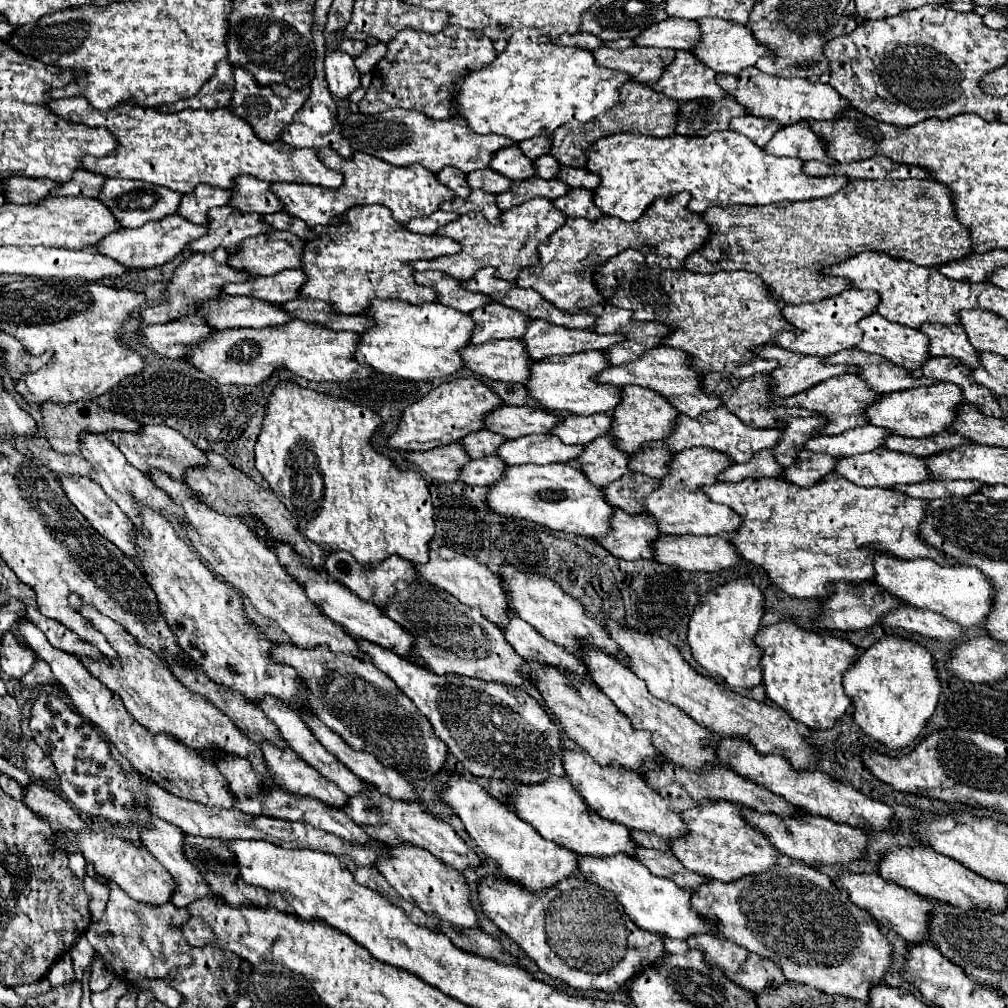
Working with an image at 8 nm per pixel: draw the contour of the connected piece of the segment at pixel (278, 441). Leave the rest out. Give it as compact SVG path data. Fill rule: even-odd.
M279 384L271 398L269 398L269 404L267 404L267 414L265 414L265 420L263 420L263 428L261 428L261 434L257 438L257 444L255 444L255 466L257 470L263 474L263 478L269 482L271 490L279 496L279 500L287 506L287 510L293 514L293 518L297 520L297 530L311 542L323 546L325 550L347 550L353 554L353 558L361 564L361 566L375 566L379 562L383 562L385 558L389 558L391 554L397 554L413 564L425 564L429 560L429 542L435 534L435 522L433 522L433 504L431 504L431 494L427 490L427 484L425 480L413 472L413 470L399 470L387 456L383 454L377 454L371 444L369 444L369 438L371 434L381 426L381 418L367 410L367 408L361 408L361 406L355 406L347 400L341 400L341 398L331 398L331 396L325 396L325 394L319 394L315 390L307 390L307 388L301 388L301 386L295 386L295 384Z

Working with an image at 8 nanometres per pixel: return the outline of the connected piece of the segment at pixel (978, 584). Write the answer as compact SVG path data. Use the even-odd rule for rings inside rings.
M873 552L873 582L907 606L923 608L945 616L961 626L979 626L991 610L993 586L989 578L971 566L941 566L931 558L903 560L891 552Z

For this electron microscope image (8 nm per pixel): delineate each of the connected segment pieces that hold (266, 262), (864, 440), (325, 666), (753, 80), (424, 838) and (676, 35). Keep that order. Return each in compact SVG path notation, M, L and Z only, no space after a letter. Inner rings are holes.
M265 232L239 244L237 252L227 258L231 268L243 268L253 276L269 276L283 272L285 268L299 268L299 256L303 256L305 240L289 232Z
M871 424L847 430L839 436L813 436L803 444L809 452L823 452L829 456L849 456L861 452L873 452L883 444L883 438L891 432L885 428L875 428Z
M295 644L275 646L273 658L281 664L291 664L299 672L299 678L305 682L305 686L309 690L307 698L309 698L313 714L327 728L331 728L335 734L339 734L353 750L373 754L381 764L397 770L411 782L415 782L415 780L427 782L435 774L441 772L441 768L447 760L447 746L435 736L429 720L415 708L415 704L371 660L357 660L357 658L343 656L343 654L331 654L327 648L303 650L303 648L297 648Z
M755 66L743 68L743 72L737 72L737 74L717 74L715 78L717 78L717 84L729 96L733 96L743 108L747 108L747 114L773 120L779 126L795 124L795 122L801 122L801 120L807 120L807 118L835 120L849 106L849 102L829 84L809 82L807 78L771 76L771 74L763 74Z
M371 786L371 800L367 796L355 796L349 800L347 808L345 808L347 816L351 816L351 820L355 820L355 824L359 824L361 828L367 830L367 834L383 844L411 844L411 846L419 846L429 850L435 858L439 858L443 864L463 872L469 866L479 866L481 858L477 856L477 852L473 852L459 836L457 832L445 824L443 820L435 818L433 814L427 814L419 804L409 804L409 802L401 802L401 800L391 800L383 794L379 794L379 790L375 790Z
M667 18L651 24L639 36L633 38L635 46L653 46L653 48L673 48L689 50L699 42L699 26L691 20Z

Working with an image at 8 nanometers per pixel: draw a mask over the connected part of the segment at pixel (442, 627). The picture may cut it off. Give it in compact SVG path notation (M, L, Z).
M427 582L397 584L397 596L387 604L385 614L407 628L407 632L413 632L417 636L415 652L431 672L461 674L515 688L529 682L529 676L523 676L521 672L525 658L513 650L513 646L505 640L501 628L485 620L477 608L467 608L455 596L439 590L437 586L431 586Z

